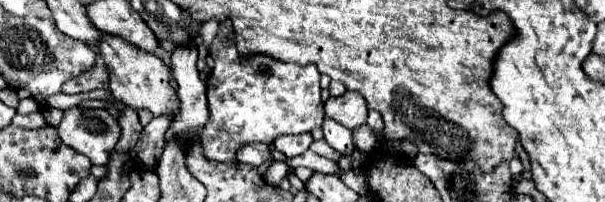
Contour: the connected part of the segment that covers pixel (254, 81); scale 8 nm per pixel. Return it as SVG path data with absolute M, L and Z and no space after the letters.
M230 19L220 23L220 31L210 47L214 69L208 79L210 123L202 131L202 151L208 161L234 163L236 151L246 143L274 143L278 135L296 135L320 127L324 121L320 99L320 73L314 65L298 67L268 55L238 55Z

